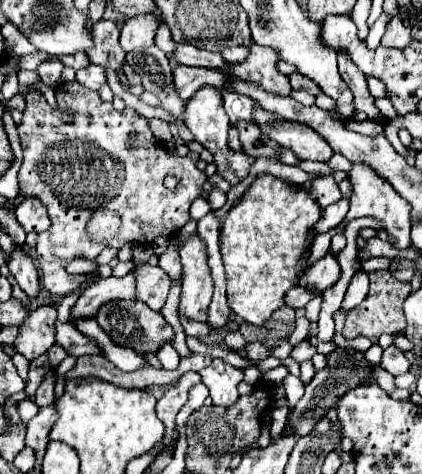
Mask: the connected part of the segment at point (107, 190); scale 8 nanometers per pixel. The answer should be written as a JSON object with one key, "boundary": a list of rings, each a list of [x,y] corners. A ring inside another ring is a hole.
{"boundary":[[[78,81],[64,83],[56,89],[56,99],[58,107],[50,107],[46,99],[38,91],[30,91],[26,95],[26,109],[24,109],[24,119],[18,125],[18,135],[20,143],[24,149],[24,161],[18,171],[18,183],[24,193],[24,197],[38,197],[46,207],[48,207],[48,217],[50,217],[50,229],[38,233],[36,241],[36,257],[38,265],[42,271],[42,283],[44,289],[50,291],[52,295],[68,295],[84,285],[88,285],[96,273],[82,273],[82,275],[70,275],[66,273],[66,265],[72,263],[74,259],[84,259],[94,263],[96,257],[104,247],[122,247],[126,243],[136,243],[136,245],[150,245],[158,237],[172,239],[188,221],[188,209],[196,197],[200,197],[200,191],[204,187],[206,173],[198,169],[200,155],[198,153],[188,153],[186,157],[180,157],[176,151],[166,149],[162,141],[154,137],[150,131],[148,119],[138,115],[134,109],[122,109],[116,111],[112,103],[106,103],[100,99],[96,91],[90,91],[82,87]],[[70,113],[74,121],[66,123],[62,121],[62,115]],[[128,133],[136,133],[134,145],[128,149]],[[166,177],[176,177],[178,185],[174,191],[164,187]],[[108,207],[120,213],[122,225],[120,233],[116,239],[112,239],[108,245],[104,243],[94,243],[86,237],[86,221],[90,215],[100,209]]]}

